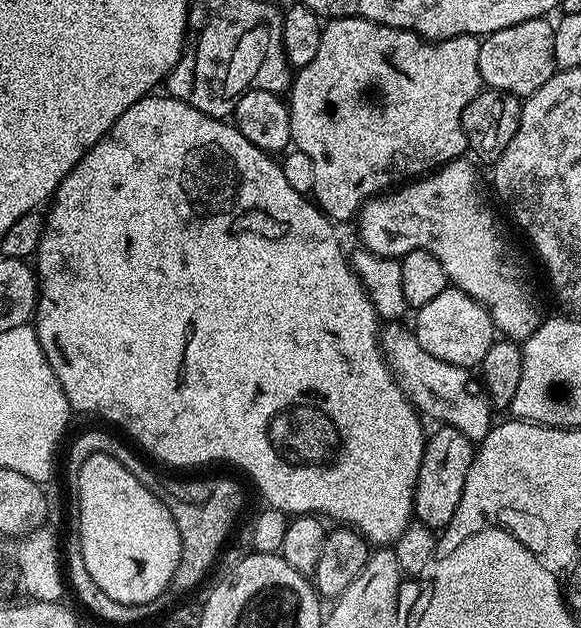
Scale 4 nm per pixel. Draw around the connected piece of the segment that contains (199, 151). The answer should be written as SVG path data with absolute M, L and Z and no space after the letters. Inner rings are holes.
M149 95L134 103L127 111L112 124L111 129L100 138L88 154L67 173L62 183L56 189L54 200L51 202L52 210L47 210L44 223L44 234L38 243L34 254L34 268L40 283L40 298L36 301L36 316L34 328L38 341L54 375L58 375L58 383L62 383L62 391L66 391L66 399L77 414L97 413L116 425L121 425L146 452L168 465L204 465L207 461L229 461L232 465L241 465L248 472L250 480L256 484L256 489L265 497L267 504L273 509L280 509L289 515L311 513L321 518L333 517L333 522L343 523L347 528L356 529L368 540L372 547L392 547L396 541L408 530L413 520L413 501L416 495L416 481L419 479L420 464L423 461L426 432L425 422L421 414L416 412L415 406L408 401L408 396L400 390L396 376L384 359L384 351L380 348L382 325L376 315L376 308L364 290L364 284L352 271L349 258L344 257L340 250L340 237L336 234L337 226L320 210L315 200L303 197L292 186L290 178L284 174L284 169L279 165L275 156L263 153L246 135L237 131L235 124L219 117L211 117L198 111L188 101L180 101L177 97L167 95Z

